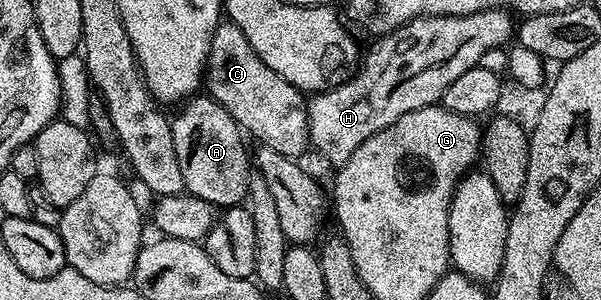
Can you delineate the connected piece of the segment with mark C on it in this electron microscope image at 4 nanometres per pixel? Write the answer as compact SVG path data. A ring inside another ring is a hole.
M221 22L215 27L207 55L205 92L237 121L248 137L256 136L262 147L292 158L299 158L303 151L308 151L311 135L304 93L285 82L281 74L269 70L269 66L257 58L253 46L249 46L245 34L233 23Z

